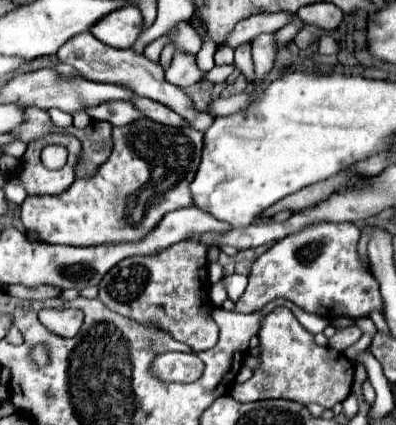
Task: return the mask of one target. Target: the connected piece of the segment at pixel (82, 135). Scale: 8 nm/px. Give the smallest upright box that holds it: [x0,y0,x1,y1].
[67,120,111,178]

